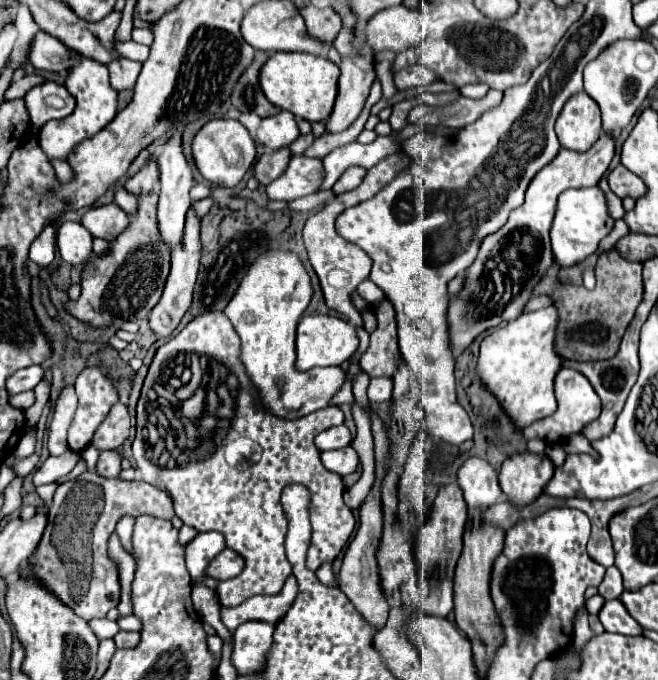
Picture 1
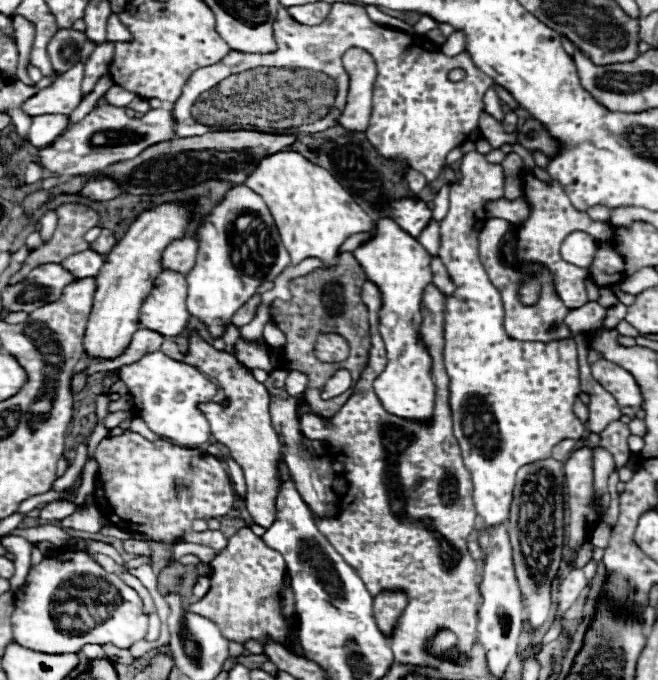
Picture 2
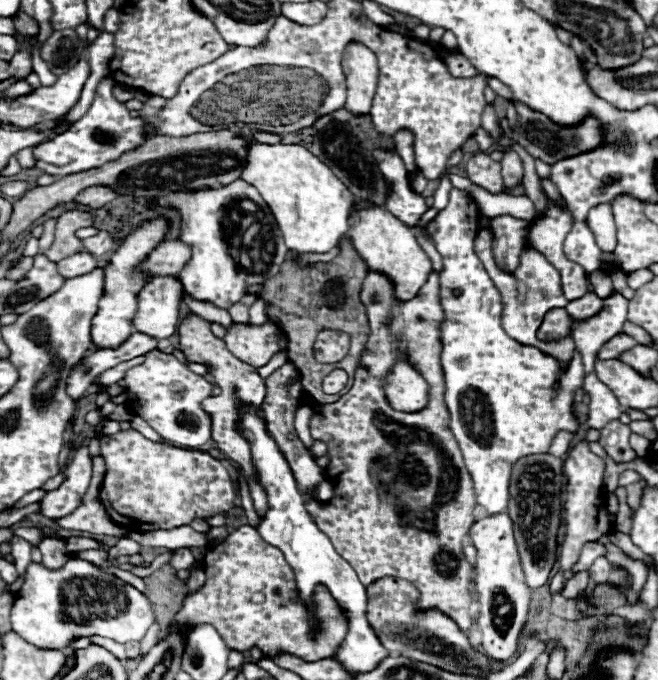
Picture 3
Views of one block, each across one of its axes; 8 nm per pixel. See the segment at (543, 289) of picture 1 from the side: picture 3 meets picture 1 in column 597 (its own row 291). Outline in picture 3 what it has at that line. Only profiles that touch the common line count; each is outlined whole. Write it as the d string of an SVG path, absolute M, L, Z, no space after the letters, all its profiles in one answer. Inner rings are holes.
M340 240L340 248L342 250L340 250L338 258L334 258L330 264L316 264L306 270L298 270L294 266L292 254L288 254L288 264L284 264L284 268L280 268L280 276L274 276L268 282L264 282L266 284L264 296L268 300L268 306L266 306L268 318L286 332L286 336L288 336L286 356L288 356L288 360L292 360L292 364L300 372L304 392L308 392L318 404L332 404L346 392L346 390L342 390L334 396L326 396L322 392L322 380L334 368L346 370L352 380L354 372L360 364L368 336L370 336L366 306L360 302L360 286L368 274L368 266L362 262L358 252L352 248L352 242ZM320 330L340 330L350 336L350 352L342 362L320 364L314 360L312 344Z

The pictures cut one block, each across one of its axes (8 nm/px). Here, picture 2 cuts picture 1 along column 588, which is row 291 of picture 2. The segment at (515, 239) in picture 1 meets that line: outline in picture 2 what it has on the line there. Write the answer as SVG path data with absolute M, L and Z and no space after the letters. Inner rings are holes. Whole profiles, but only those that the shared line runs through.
M166 270L164 276L158 276L140 306L140 326L164 338L182 334L190 318L186 310L186 290L188 286L182 274Z

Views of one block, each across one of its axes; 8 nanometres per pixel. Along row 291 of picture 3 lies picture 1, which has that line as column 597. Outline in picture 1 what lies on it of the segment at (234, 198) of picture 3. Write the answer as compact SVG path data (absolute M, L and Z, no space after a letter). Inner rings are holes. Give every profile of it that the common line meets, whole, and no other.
M600 186L562 192L562 196L558 198L556 218L550 230L552 252L556 258L556 264L560 268L570 268L586 260L590 254L596 252L600 240L610 234L612 226L614 226L614 218L608 214L608 200Z

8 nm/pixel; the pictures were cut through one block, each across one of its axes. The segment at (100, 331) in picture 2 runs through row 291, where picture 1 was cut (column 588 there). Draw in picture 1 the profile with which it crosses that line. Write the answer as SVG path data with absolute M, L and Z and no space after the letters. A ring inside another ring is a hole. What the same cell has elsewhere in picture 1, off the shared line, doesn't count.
M580 92L566 102L558 120L556 120L556 136L562 148L586 152L594 146L594 142L602 134L602 120L598 112L598 104Z

